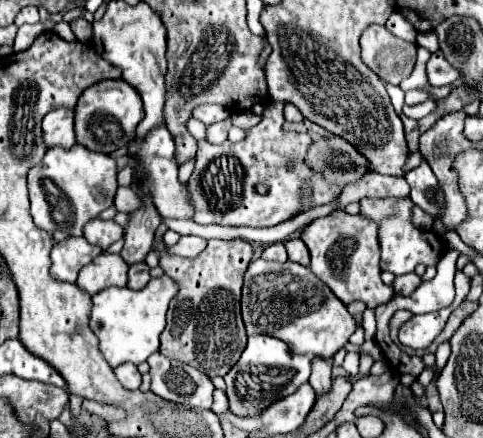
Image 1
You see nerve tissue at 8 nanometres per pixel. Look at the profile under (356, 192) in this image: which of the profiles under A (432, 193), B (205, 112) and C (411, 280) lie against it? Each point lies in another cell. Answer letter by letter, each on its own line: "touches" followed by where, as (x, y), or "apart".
A: touches (408, 185)
B: apart
C: apart

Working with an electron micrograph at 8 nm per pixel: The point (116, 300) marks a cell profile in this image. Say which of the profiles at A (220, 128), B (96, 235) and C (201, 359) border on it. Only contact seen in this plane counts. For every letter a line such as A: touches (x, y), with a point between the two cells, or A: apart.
A: apart
B: apart
C: touches (167, 308)

